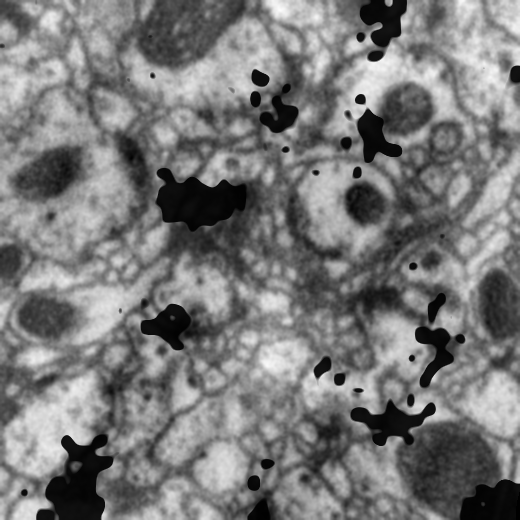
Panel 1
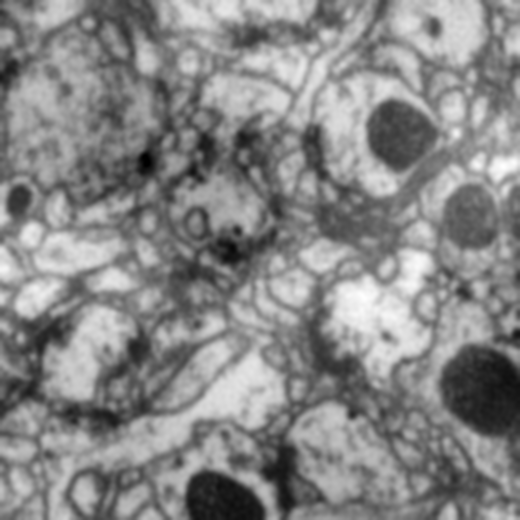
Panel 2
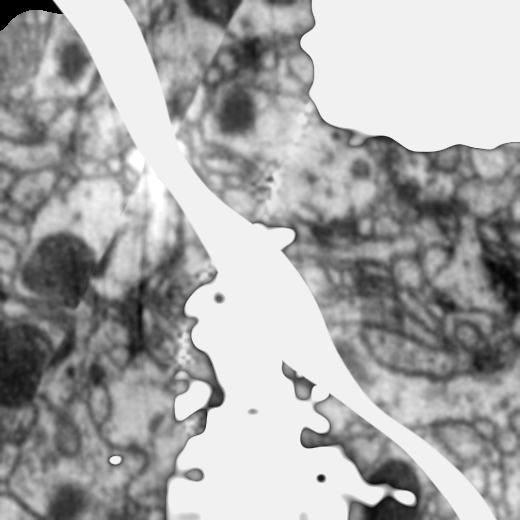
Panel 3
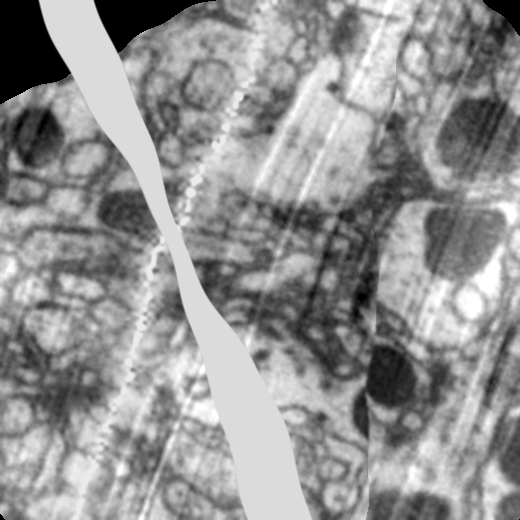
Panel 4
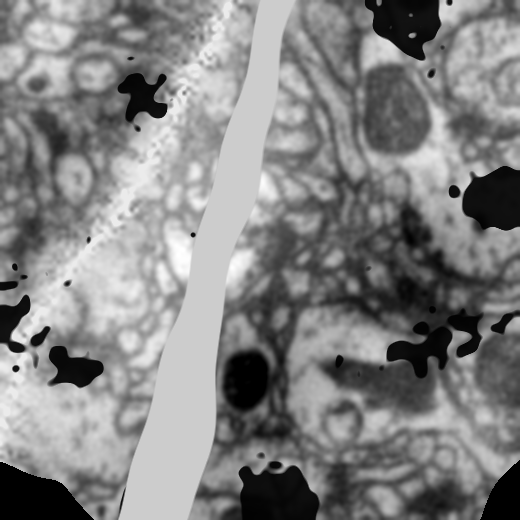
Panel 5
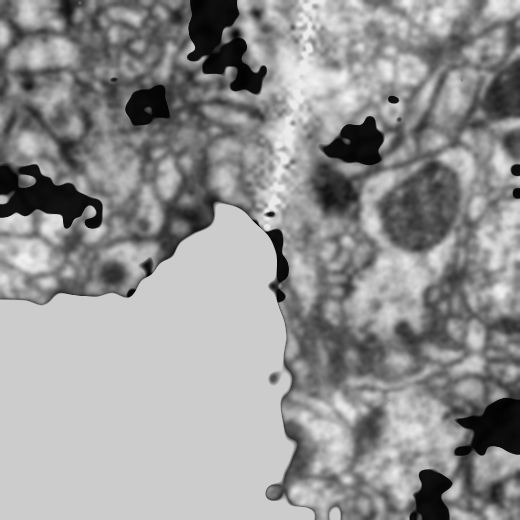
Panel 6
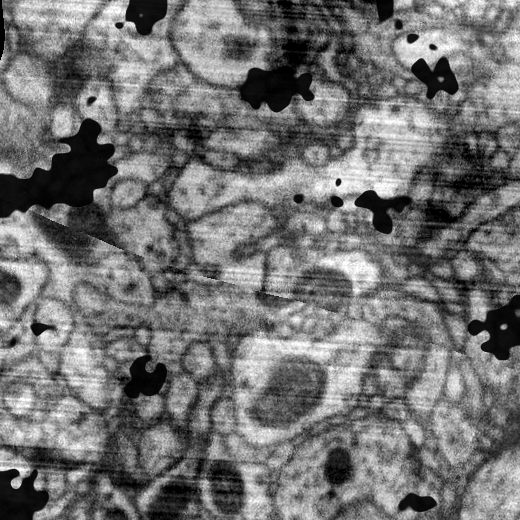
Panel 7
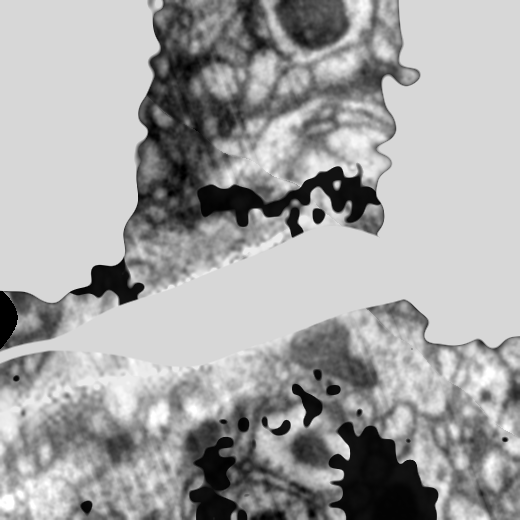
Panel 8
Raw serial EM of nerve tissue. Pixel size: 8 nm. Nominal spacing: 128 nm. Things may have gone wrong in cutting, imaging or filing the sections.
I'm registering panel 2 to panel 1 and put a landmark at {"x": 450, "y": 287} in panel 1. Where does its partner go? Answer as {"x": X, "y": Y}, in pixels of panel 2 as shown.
{"x": 472, "y": 205}

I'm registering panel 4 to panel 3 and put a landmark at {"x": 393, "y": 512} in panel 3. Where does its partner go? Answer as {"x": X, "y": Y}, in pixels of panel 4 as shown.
{"x": 32, "y": 116}

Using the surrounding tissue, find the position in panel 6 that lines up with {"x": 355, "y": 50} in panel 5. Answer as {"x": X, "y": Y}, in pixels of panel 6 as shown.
{"x": 444, "y": 134}

